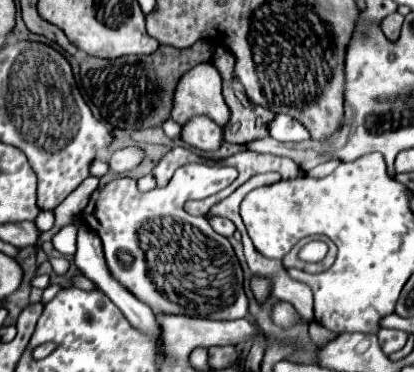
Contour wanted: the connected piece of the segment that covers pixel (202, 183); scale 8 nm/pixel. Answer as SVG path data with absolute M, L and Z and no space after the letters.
M191 163L183 165L169 185L147 193L137 189L135 179L121 177L91 195L81 219L101 237L111 275L153 311L203 319L245 317L249 299L243 289L243 269L231 243L215 233L203 217L191 217L183 209L187 199L205 199L213 195L213 187L227 187L235 177L233 167Z

